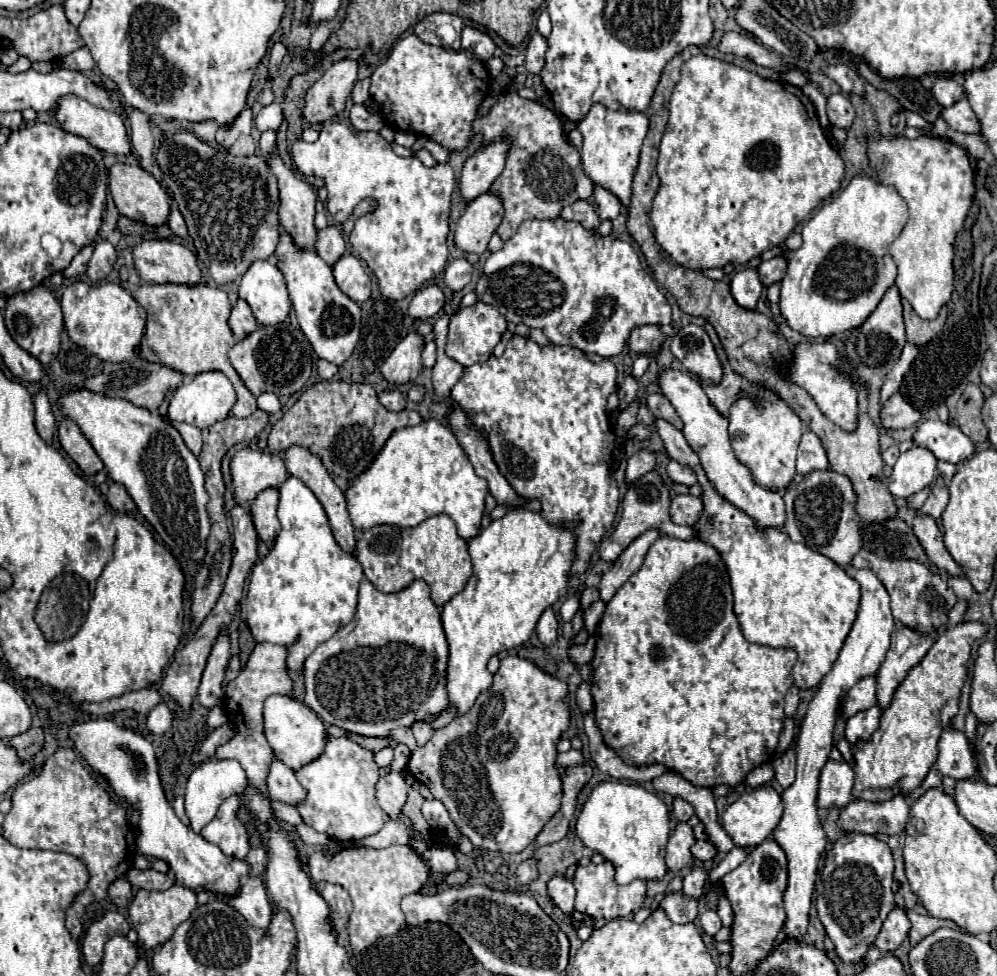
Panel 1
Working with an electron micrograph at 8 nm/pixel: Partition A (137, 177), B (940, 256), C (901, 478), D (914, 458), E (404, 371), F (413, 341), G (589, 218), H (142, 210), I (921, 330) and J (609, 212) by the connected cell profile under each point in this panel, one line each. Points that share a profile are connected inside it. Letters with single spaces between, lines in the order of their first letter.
A H
B
C D
E F
G
I
J

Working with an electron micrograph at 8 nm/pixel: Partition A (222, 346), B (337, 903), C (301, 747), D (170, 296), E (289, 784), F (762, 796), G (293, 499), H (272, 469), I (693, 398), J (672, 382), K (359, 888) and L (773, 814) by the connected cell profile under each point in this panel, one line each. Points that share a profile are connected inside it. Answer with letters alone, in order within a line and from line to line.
A D
B
C
E
F L
G
H
I J
K

